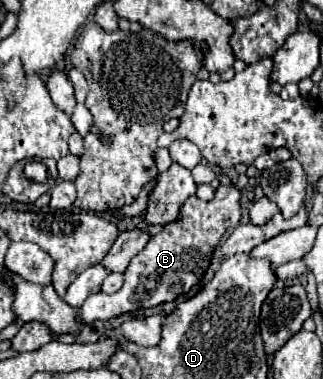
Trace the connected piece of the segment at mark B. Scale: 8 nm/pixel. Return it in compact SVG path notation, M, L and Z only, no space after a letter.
M221 185L215 191L213 201L201 201L197 195L189 197L185 205L181 207L181 217L177 221L165 225L151 241L145 245L145 249L135 255L127 267L125 283L117 293L95 293L91 295L83 307L79 309L79 319L83 323L91 323L95 319L107 321L113 317L119 317L127 311L135 311L139 307L155 307L159 303L167 303L177 299L179 295L187 293L205 273L205 269L211 263L215 247L221 243L223 235L239 225L241 209L239 209L241 191L233 185Z

